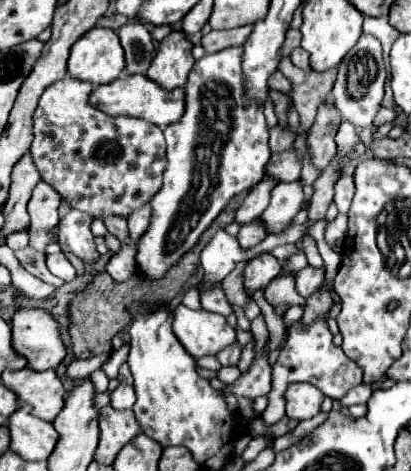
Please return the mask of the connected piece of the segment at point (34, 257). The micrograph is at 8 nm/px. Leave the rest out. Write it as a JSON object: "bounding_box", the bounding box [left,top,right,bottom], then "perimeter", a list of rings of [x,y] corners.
{"bounding_box":[16,247,64,287],"perimeter":[[[26,247],[26,249],[16,251],[16,257],[20,259],[22,267],[24,267],[28,273],[32,273],[32,275],[38,277],[38,279],[42,279],[44,283],[50,283],[50,285],[56,285],[56,287],[62,287],[62,285],[64,285],[62,279],[54,277],[54,275],[48,271],[48,267],[46,267],[46,263],[44,263],[44,259],[46,259],[44,253],[38,253],[38,251]]]}

